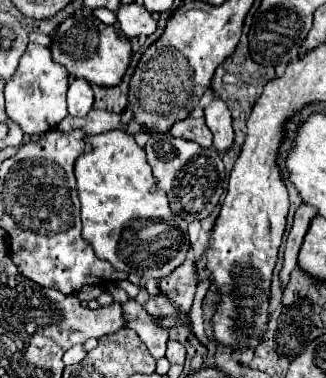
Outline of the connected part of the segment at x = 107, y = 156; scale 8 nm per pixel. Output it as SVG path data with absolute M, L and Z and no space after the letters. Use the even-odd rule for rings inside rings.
M110 130L108 134L96 134L88 138L92 142L92 150L82 154L76 160L74 174L78 182L78 198L82 204L82 238L92 244L96 256L100 260L110 262L116 270L122 272L140 272L146 278L164 278L172 270L176 270L190 250L188 226L186 224L170 224L174 218L168 198L162 190L154 190L156 178L146 162L144 150L136 144L134 136L122 130ZM140 232L148 232L148 238L140 238Z

